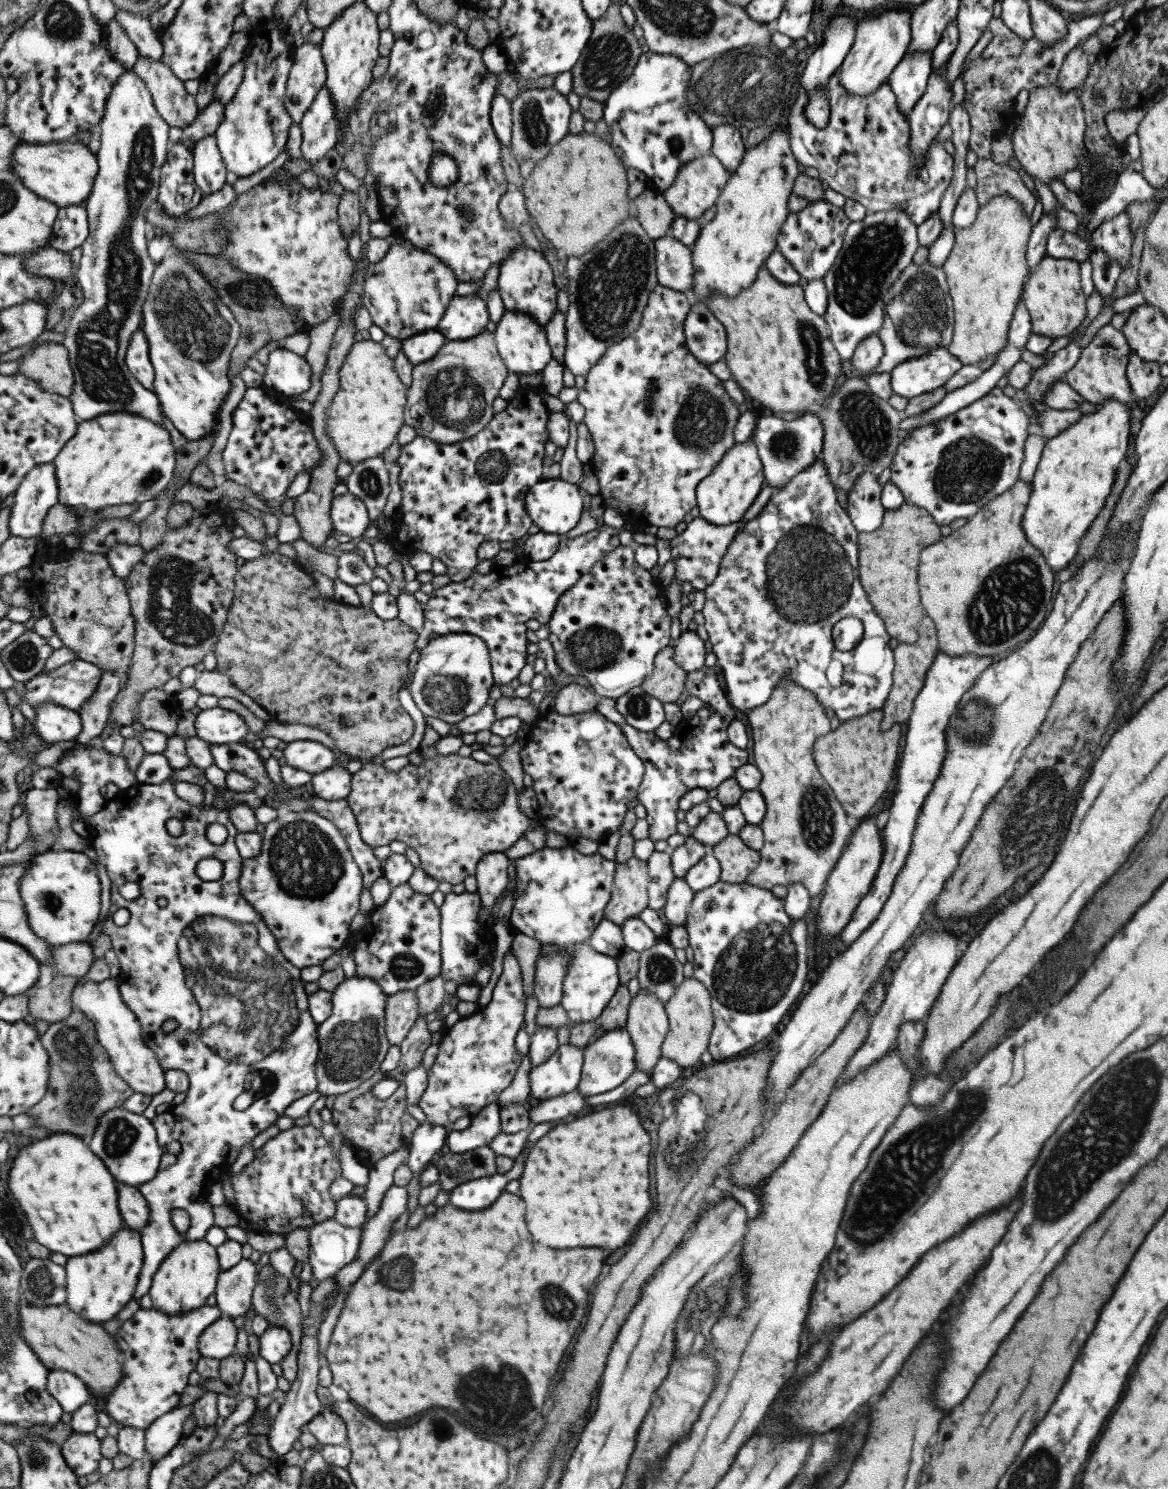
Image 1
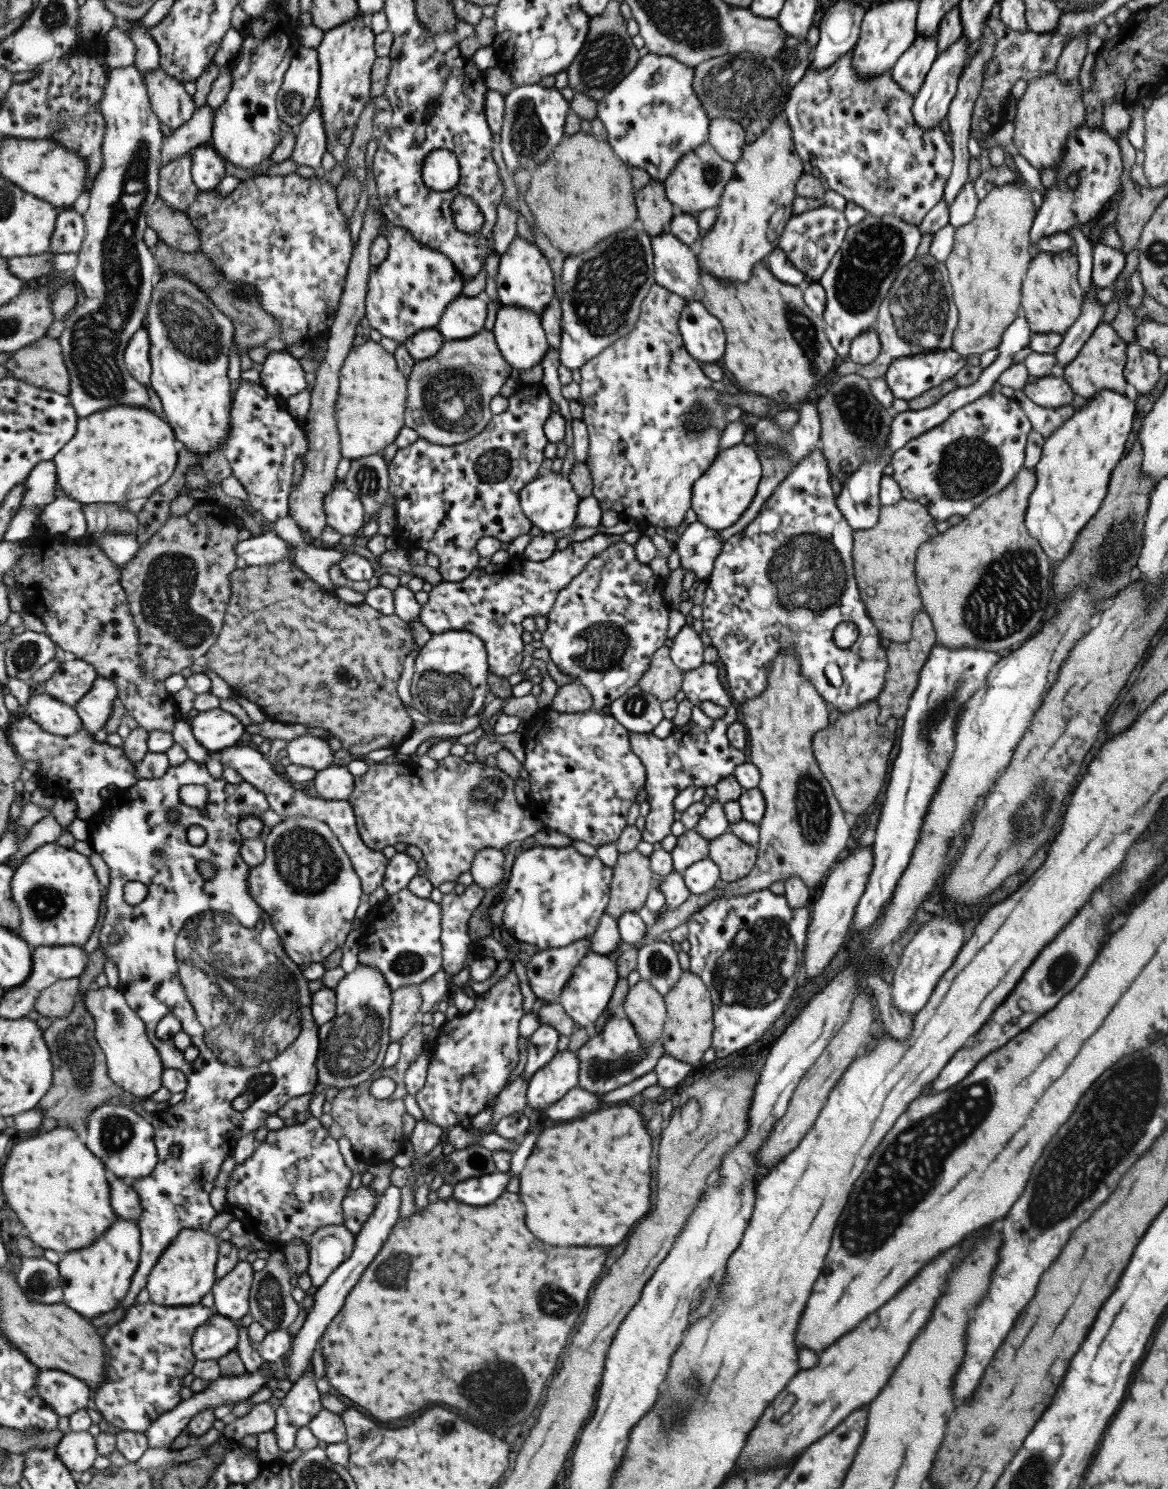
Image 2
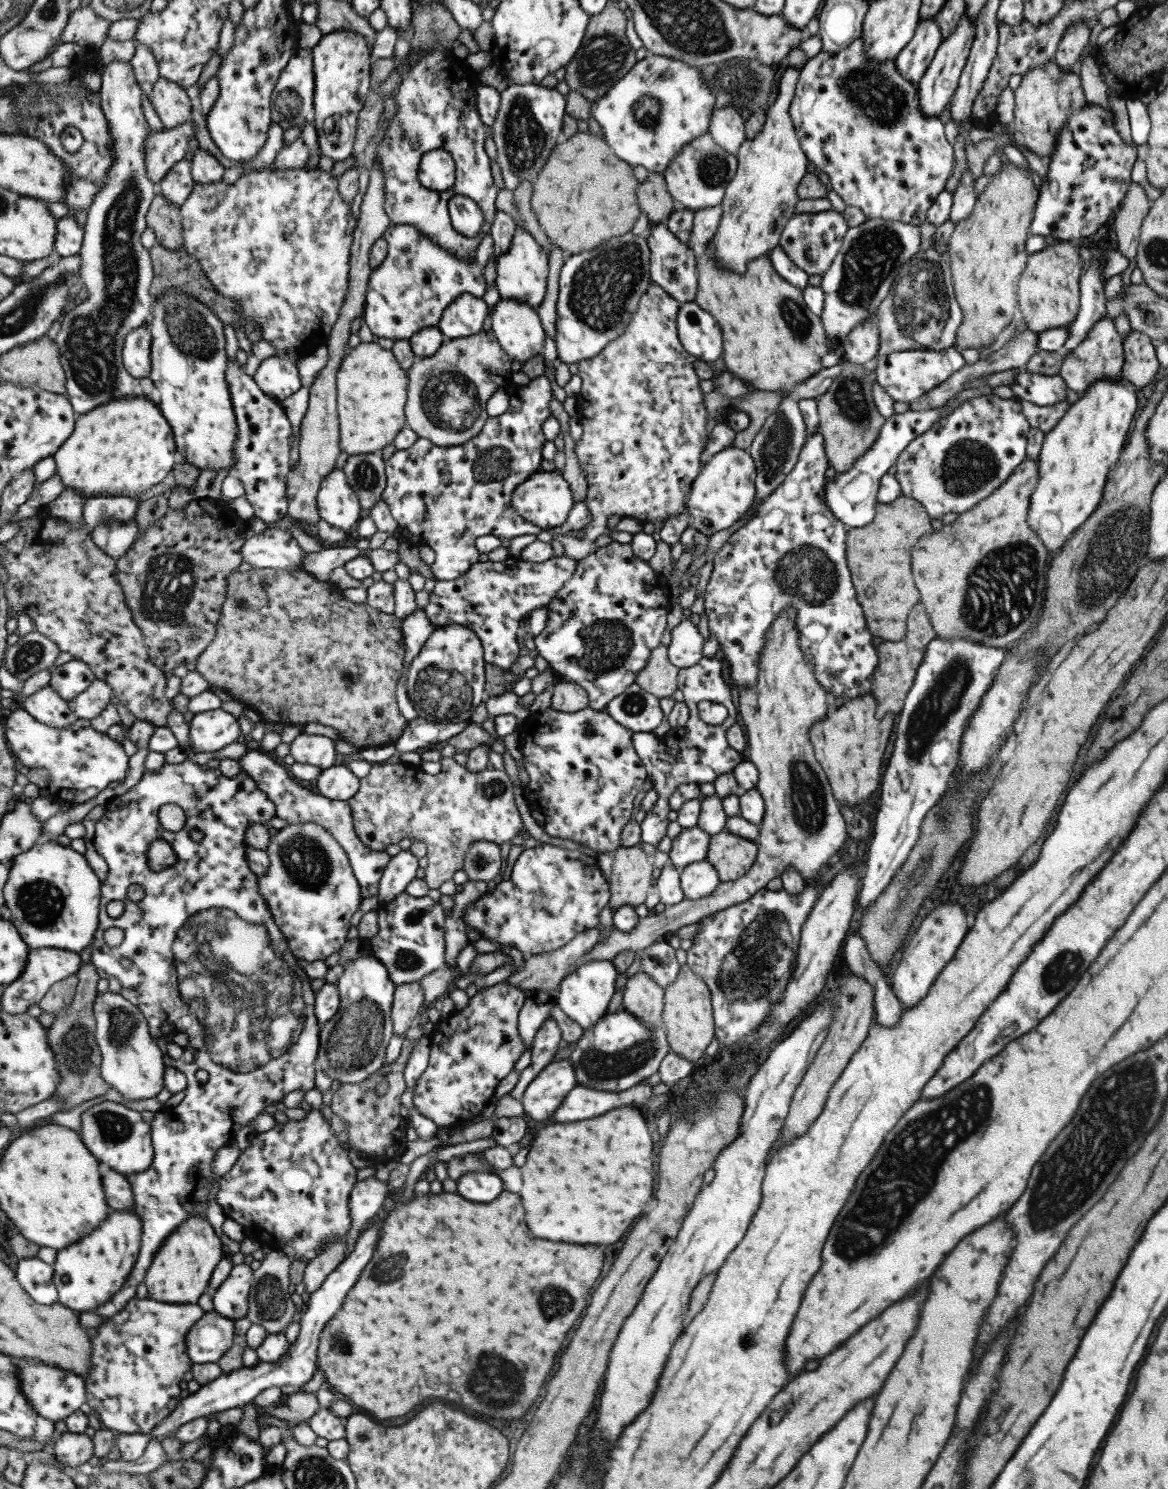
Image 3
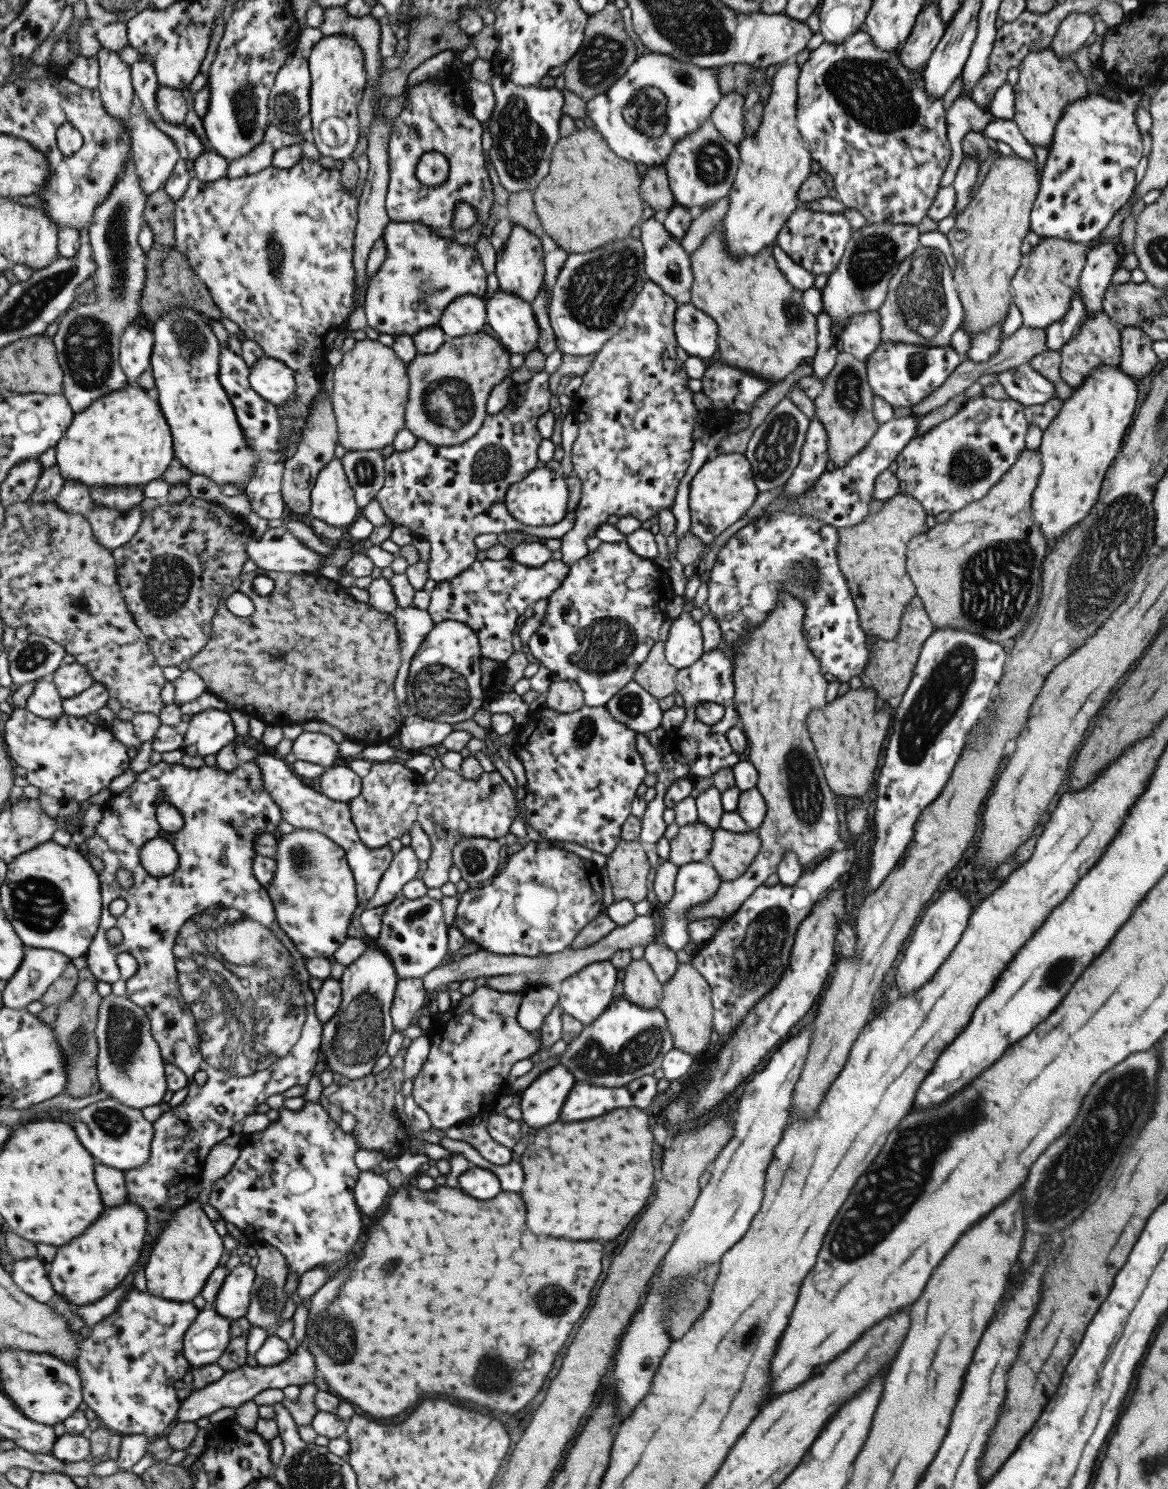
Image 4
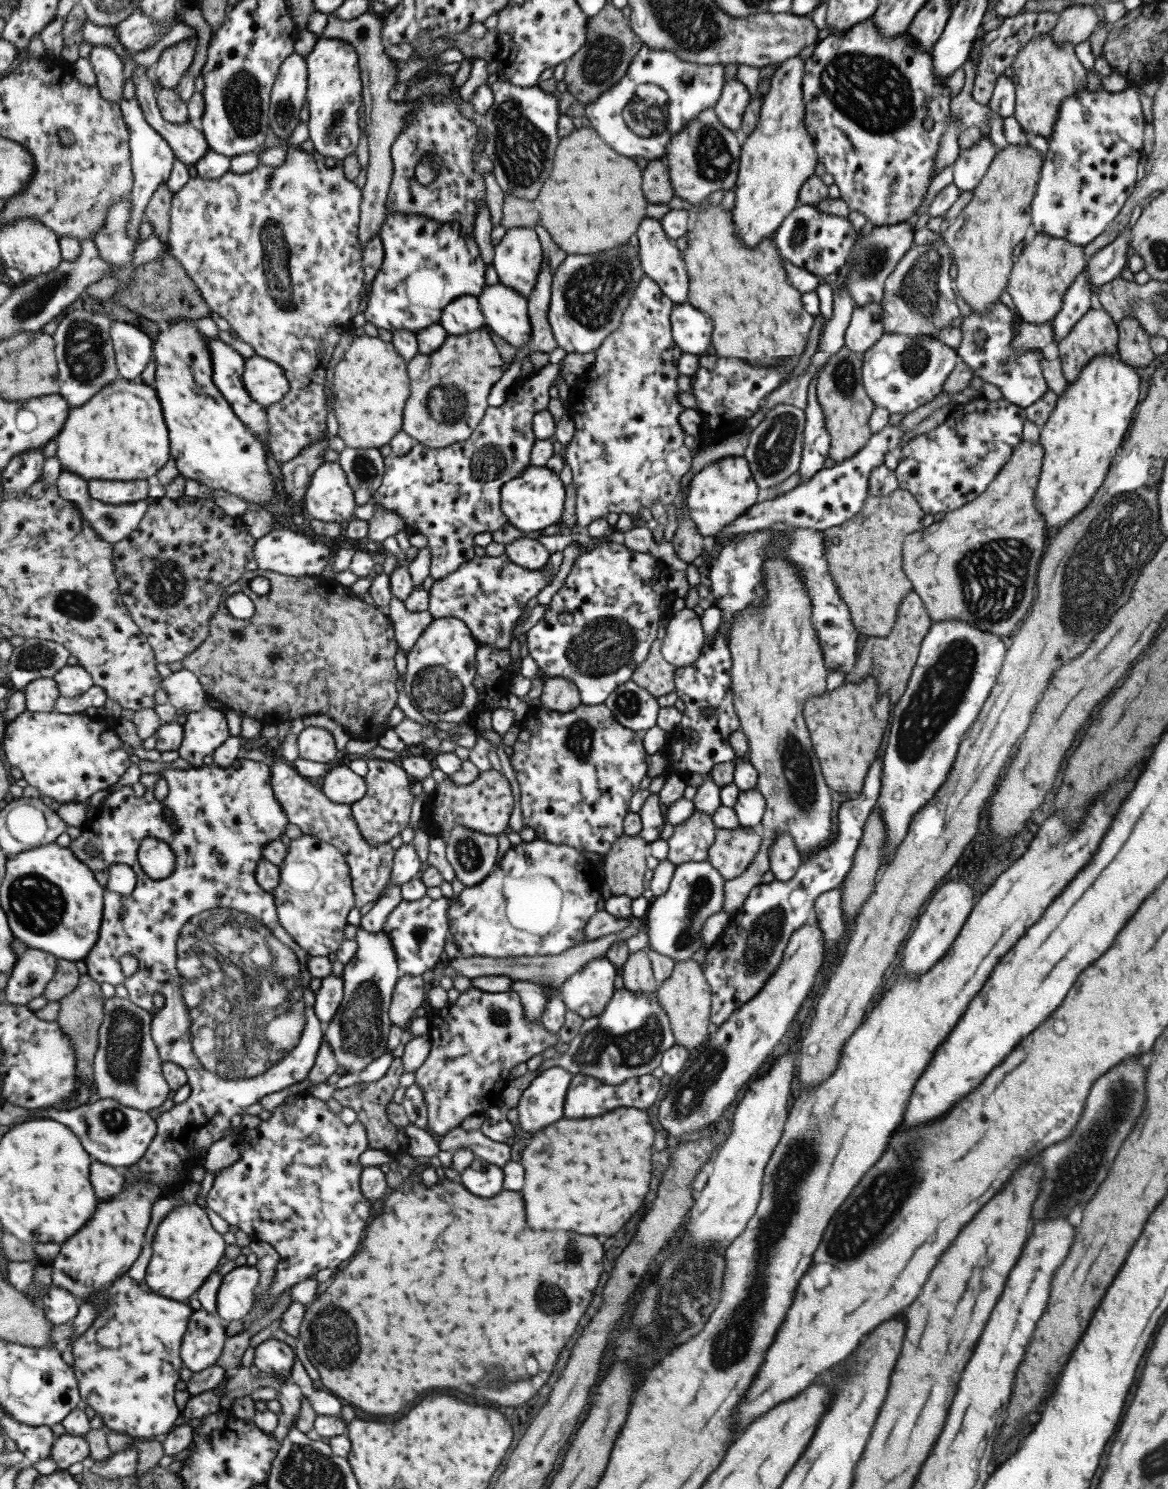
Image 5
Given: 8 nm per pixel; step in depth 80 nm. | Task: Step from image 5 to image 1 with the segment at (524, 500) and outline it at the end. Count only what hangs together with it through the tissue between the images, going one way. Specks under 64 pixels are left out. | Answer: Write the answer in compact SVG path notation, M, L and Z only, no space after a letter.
M559 477L539 481L526 496L526 506L531 519L535 520L536 531L555 535L569 532L577 524L577 520L583 512L583 500L577 492L577 486L570 482L563 482Z

